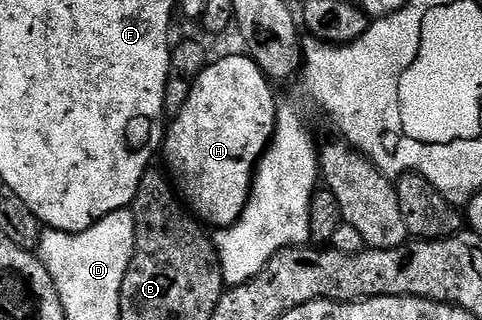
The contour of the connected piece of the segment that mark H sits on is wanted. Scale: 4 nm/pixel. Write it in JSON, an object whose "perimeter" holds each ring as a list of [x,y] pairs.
{"perimeter":[[[248,53],[213,58],[203,73],[191,80],[189,87],[192,88],[189,89],[176,120],[167,124],[162,140],[162,156],[168,162],[167,174],[189,212],[209,228],[233,227],[240,220],[244,206],[248,204],[256,165],[268,150],[272,134],[276,132],[278,102],[272,96],[271,86],[273,84],[268,76],[262,73],[262,69]]]}

